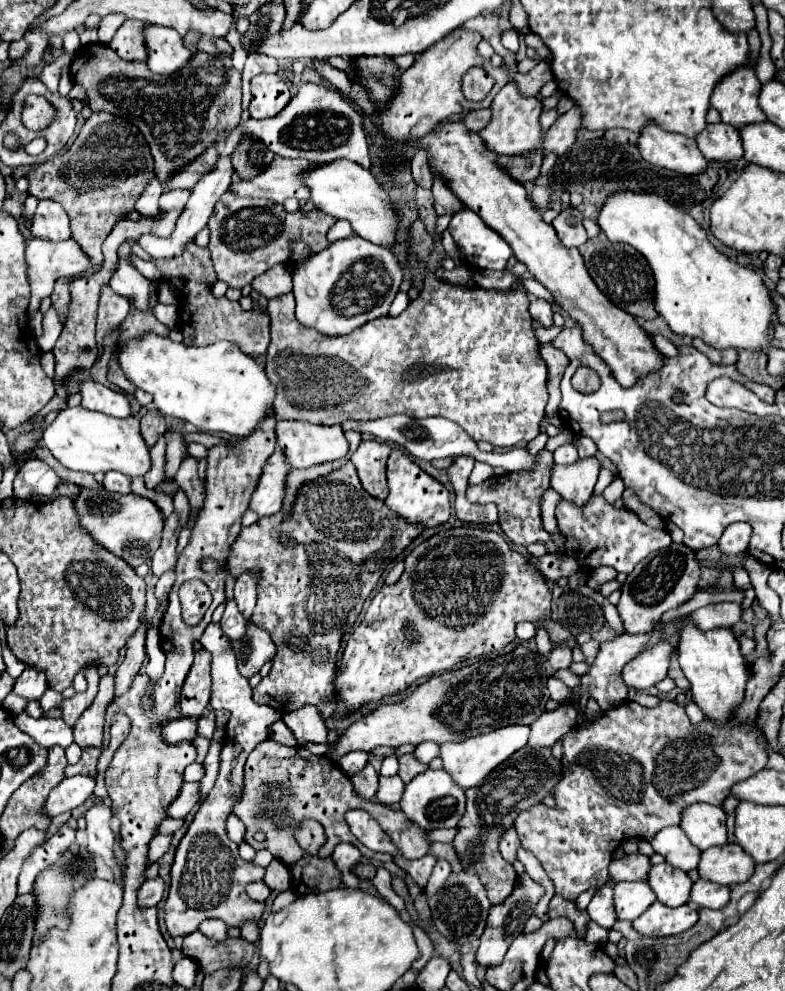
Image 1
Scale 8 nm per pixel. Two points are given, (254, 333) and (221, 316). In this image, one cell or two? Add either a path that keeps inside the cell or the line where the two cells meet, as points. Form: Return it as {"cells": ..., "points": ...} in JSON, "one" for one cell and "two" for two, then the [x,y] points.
{"cells":"one","points":[[234,329]]}

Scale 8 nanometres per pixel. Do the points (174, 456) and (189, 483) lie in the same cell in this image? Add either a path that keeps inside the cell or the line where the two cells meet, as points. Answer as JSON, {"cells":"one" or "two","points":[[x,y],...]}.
{"cells":"two","points":[[174,481],[174,477],[176,476],[177,470],[180,468],[180,465],[183,463],[184,459],[186,459],[189,455]]}

